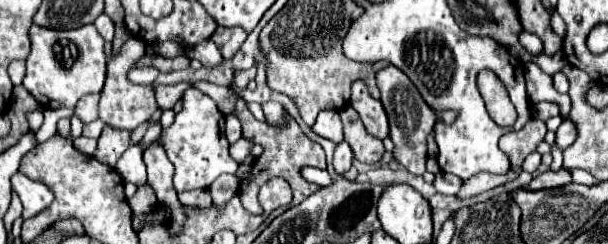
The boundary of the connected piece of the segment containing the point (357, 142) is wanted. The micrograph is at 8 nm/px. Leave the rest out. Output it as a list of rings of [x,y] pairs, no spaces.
[[[345,106],[339,114],[345,126],[345,140],[349,142],[355,158],[365,164],[377,164],[385,152],[383,142],[377,140],[375,136],[369,136],[353,106]]]

